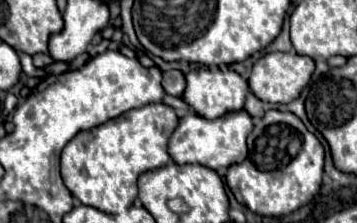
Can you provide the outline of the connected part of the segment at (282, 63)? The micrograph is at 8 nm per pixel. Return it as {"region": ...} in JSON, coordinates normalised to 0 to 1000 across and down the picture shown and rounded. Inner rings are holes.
{"region":[[[759,233],[714,278],[697,341],[697,395],[737,457],[804,466],[826,448],[843,422],[843,404],[866,377],[877,314],[882,314],[882,278],[871,260],[843,260],[838,242],[815,242],[815,233]]]}

